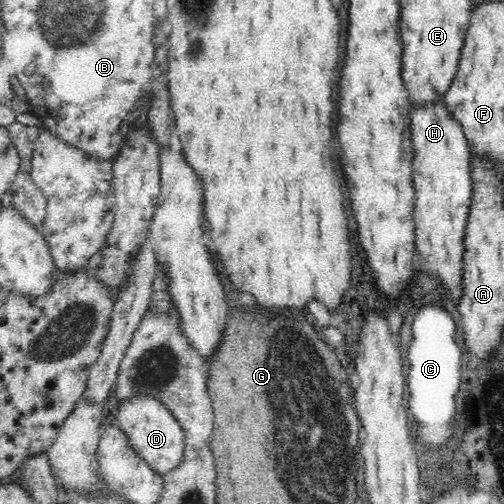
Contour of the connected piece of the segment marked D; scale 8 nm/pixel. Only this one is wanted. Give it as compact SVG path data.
M134 396L120 401L117 414L120 429L126 434L132 448L156 474L173 471L185 455L185 435L174 415L157 398Z

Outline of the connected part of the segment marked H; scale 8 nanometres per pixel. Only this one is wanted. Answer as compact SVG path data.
M445 101L412 105L411 145L414 149L412 178L415 188L413 219L420 270L439 278L448 287L454 304L462 298L464 235L469 217L473 182L469 166L470 147L462 125L452 116Z

